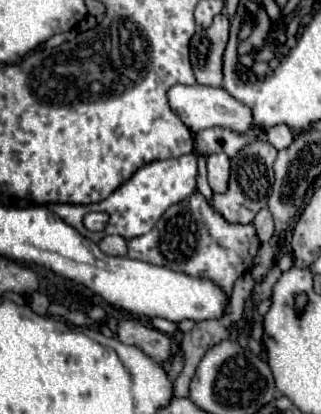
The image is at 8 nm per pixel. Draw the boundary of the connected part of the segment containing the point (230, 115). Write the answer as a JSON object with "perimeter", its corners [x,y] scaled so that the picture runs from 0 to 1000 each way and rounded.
{"perimeter":[[[636,203],[536,208],[523,242],[530,242],[530,261],[604,319],[642,314],[642,309],[710,309],[735,324],[766,324],[779,309],[791,309],[785,266],[748,242],[735,242],[729,232],[717,232],[698,213],[667,213],[667,208],[636,208]]]}

